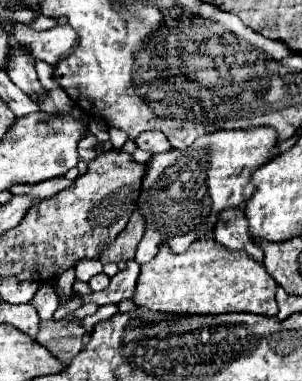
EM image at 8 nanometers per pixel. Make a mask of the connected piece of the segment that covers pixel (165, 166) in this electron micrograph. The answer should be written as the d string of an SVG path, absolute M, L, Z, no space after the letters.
M258 126L258 128L246 128L246 130L218 130L218 132L200 136L186 150L168 150L168 152L156 154L148 162L148 172L142 182L142 194L138 198L138 210L146 218L146 234L138 244L134 260L140 266L150 262L164 240L170 244L174 252L184 252L194 240L200 240L200 238L210 240L214 232L214 224L218 222L218 212L224 208L240 206L242 202L246 202L246 198L250 198L250 194L254 194L254 184L250 182L252 172L268 164L272 158L280 154L278 144L280 140L272 126Z

